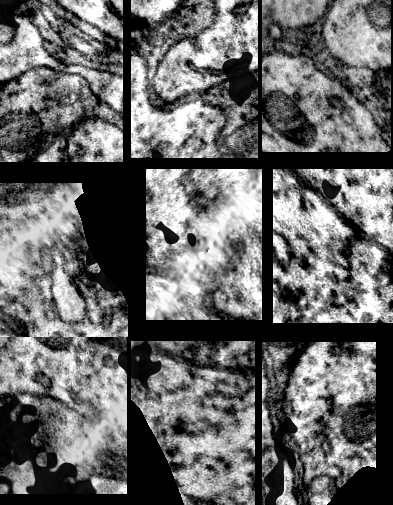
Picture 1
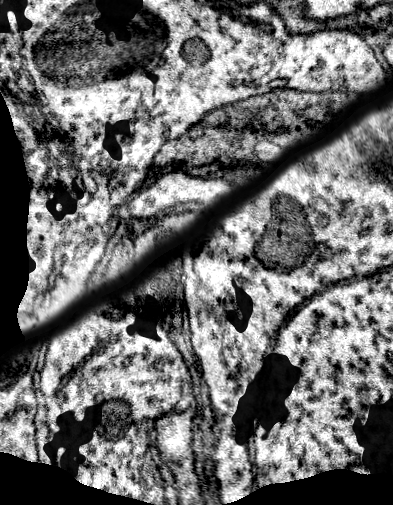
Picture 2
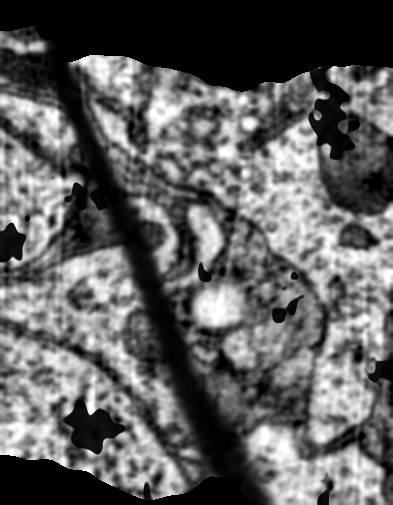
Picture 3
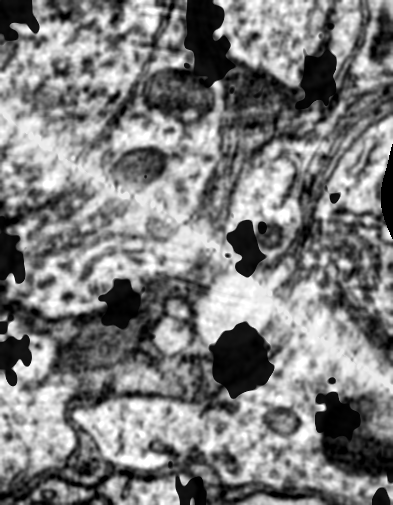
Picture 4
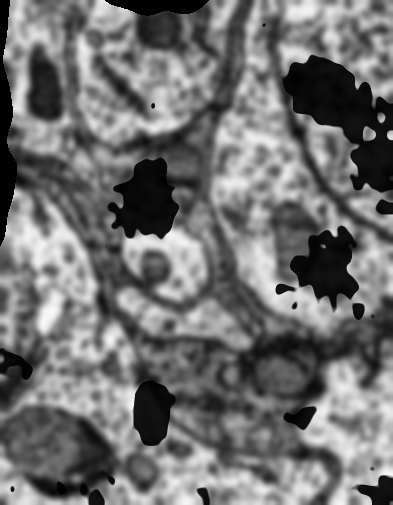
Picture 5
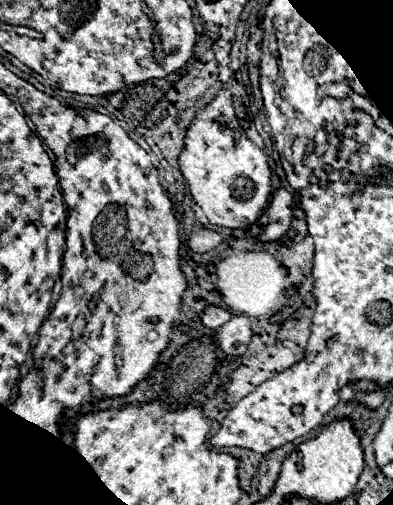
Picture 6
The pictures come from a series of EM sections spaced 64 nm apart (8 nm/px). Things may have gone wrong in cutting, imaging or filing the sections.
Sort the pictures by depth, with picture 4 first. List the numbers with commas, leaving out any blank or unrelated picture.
4, 6, 3, 2, 5, 1

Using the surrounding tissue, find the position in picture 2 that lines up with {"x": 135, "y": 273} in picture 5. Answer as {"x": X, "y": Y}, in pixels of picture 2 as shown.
{"x": 146, "y": 239}

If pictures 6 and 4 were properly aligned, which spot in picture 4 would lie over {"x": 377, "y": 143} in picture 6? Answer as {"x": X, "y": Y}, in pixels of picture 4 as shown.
{"x": 383, "y": 286}

